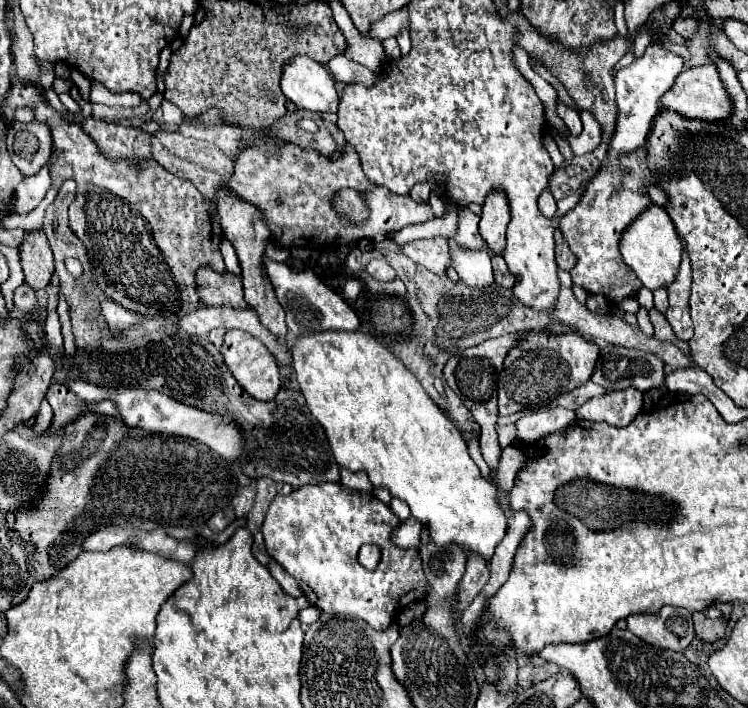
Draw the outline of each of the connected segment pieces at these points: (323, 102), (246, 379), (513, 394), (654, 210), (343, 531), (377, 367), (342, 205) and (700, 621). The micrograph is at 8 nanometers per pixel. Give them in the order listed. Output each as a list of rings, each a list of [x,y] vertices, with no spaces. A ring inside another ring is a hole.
[[[296,55],[282,71],[282,93],[298,107],[308,111],[332,111],[338,109],[338,93],[334,89],[334,77],[328,69],[310,57]]]
[[[238,329],[226,331],[222,355],[224,355],[224,363],[232,371],[234,379],[254,399],[258,399],[258,401],[272,401],[274,395],[278,395],[278,391],[282,389],[280,371],[278,371],[278,363],[276,363],[274,355],[266,349],[264,343],[260,343],[258,339],[254,339],[248,331],[238,331]]]
[[[546,331],[526,333],[526,337],[510,349],[504,367],[498,377],[498,411],[500,415],[512,415],[518,411],[530,411],[546,407],[558,395],[584,385],[596,365],[598,347],[580,337],[578,333],[552,337]]]
[[[652,205],[642,211],[642,215],[638,215],[638,219],[634,219],[634,223],[630,223],[630,227],[626,227],[626,231],[622,233],[620,253],[624,263],[638,275],[644,287],[648,287],[650,291],[668,287],[680,267],[682,241],[672,225],[672,219],[666,215],[666,209],[660,205]]]
[[[320,483],[304,485],[294,489],[290,495],[276,495],[270,503],[266,519],[262,523],[262,535],[266,541],[268,555],[280,563],[302,587],[308,601],[324,613],[330,615],[350,615],[364,619],[374,629],[386,629],[398,611],[412,601],[418,601],[426,595],[428,583],[422,573],[420,555],[416,549],[400,549],[390,541],[390,531],[398,525],[398,517],[388,505],[370,493],[354,491],[342,483]],[[364,543],[374,543],[382,551],[378,571],[366,571],[358,561],[358,549]]]
[[[324,331],[324,333],[314,333],[314,335],[302,335],[296,339],[296,345],[292,347],[292,357],[294,357],[294,371],[296,371],[296,379],[300,383],[300,389],[304,393],[304,399],[306,399],[306,405],[310,409],[310,413],[318,419],[318,423],[324,427],[326,431],[326,437],[328,437],[328,443],[332,447],[332,453],[334,453],[334,459],[336,463],[342,467],[342,469],[350,469],[350,471],[366,471],[372,485],[374,487],[384,487],[390,491],[392,497],[396,499],[402,499],[408,503],[410,511],[412,511],[412,517],[418,519],[422,525],[426,525],[428,529],[428,535],[430,535],[430,541],[436,543],[438,547],[450,547],[450,545],[458,545],[462,547],[464,551],[474,551],[478,555],[482,555],[486,561],[490,559],[490,555],[494,553],[496,545],[504,539],[506,535],[506,513],[502,511],[502,507],[498,507],[498,487],[484,479],[480,475],[480,469],[476,467],[476,463],[470,459],[468,455],[468,447],[466,447],[466,441],[462,439],[460,431],[452,425],[452,421],[442,413],[442,409],[438,409],[438,405],[426,395],[426,391],[422,389],[422,385],[418,383],[418,379],[386,349],[382,347],[378,341],[374,341],[370,335],[366,333],[360,333],[360,331]]]
[[[354,189],[336,191],[332,197],[332,207],[340,217],[344,217],[348,223],[354,223],[354,225],[360,225],[369,216],[368,207],[364,201],[364,193],[354,191]]]
[[[716,603],[716,605],[706,607],[704,611],[694,613],[692,619],[694,619],[696,635],[706,643],[724,637],[724,629],[726,629],[730,611],[732,611],[730,603]]]

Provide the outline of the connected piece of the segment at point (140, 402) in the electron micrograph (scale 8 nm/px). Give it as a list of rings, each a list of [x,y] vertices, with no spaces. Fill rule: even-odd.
[[[70,381],[70,389],[88,403],[98,403],[102,399],[110,399],[114,401],[116,409],[118,409],[118,417],[128,425],[128,427],[140,427],[146,431],[154,431],[154,433],[166,433],[166,435],[180,435],[180,437],[188,437],[194,439],[198,443],[208,445],[210,449],[214,449],[220,457],[228,459],[232,465],[238,461],[240,453],[242,453],[242,435],[238,431],[238,427],[222,415],[214,415],[214,413],[206,413],[200,411],[196,407],[188,407],[184,403],[178,403],[176,399],[166,397],[164,393],[158,391],[146,391],[146,389],[124,389],[124,387],[94,387],[86,381]]]

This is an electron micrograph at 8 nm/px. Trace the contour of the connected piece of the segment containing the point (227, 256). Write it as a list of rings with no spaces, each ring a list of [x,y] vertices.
[[[224,239],[222,245],[220,245],[220,251],[222,251],[222,257],[224,257],[224,263],[226,263],[226,269],[240,275],[240,265],[238,265],[238,259],[236,259],[236,253],[234,253],[234,247]]]

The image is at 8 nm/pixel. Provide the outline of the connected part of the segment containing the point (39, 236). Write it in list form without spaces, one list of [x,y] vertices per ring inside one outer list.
[[[38,229],[26,233],[18,249],[20,249],[20,263],[22,263],[26,283],[32,289],[44,289],[50,281],[50,275],[54,273],[52,251],[44,231]]]

